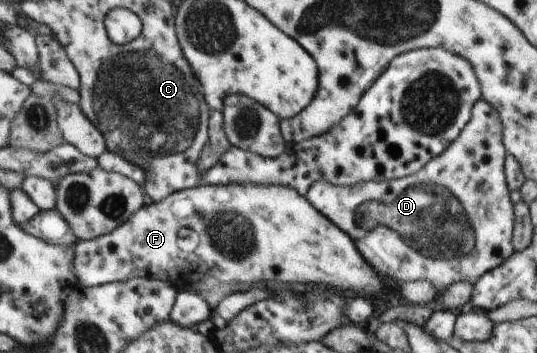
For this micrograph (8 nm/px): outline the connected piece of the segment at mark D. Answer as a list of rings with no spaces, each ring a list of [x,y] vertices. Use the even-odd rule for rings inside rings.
[[[481,98],[475,102],[472,107],[471,119],[465,125],[463,131],[457,136],[454,143],[442,153],[441,156],[434,157],[430,161],[431,165],[427,164],[427,169],[411,175],[411,177],[403,177],[399,181],[366,181],[362,184],[349,186],[338,186],[328,181],[315,181],[307,192],[306,197],[318,209],[319,213],[330,218],[340,230],[346,231],[357,244],[358,249],[362,252],[363,257],[377,270],[382,277],[391,277],[391,284],[394,282],[403,283],[405,281],[421,281],[426,280],[431,283],[439,294],[446,292],[451,285],[457,284],[460,281],[469,283],[477,283],[483,275],[491,270],[494,270],[498,265],[501,265],[505,260],[513,255],[513,245],[511,245],[511,231],[513,231],[513,203],[509,201],[509,183],[506,181],[506,149],[502,141],[502,123],[498,114],[498,110]]]

